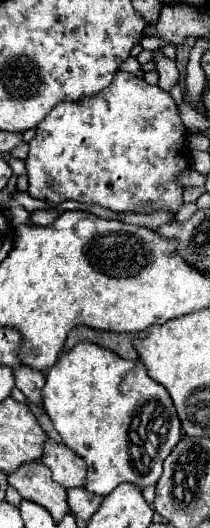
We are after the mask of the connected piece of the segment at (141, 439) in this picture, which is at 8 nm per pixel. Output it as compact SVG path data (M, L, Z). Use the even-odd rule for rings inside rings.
M93 342L77 344L71 352L63 354L51 370L47 370L43 386L43 408L59 432L63 444L85 460L85 488L99 496L107 496L123 482L131 482L139 488L157 484L163 460L181 440L181 422L177 418L173 400L169 392L147 374L145 364L141 360L125 360Z

